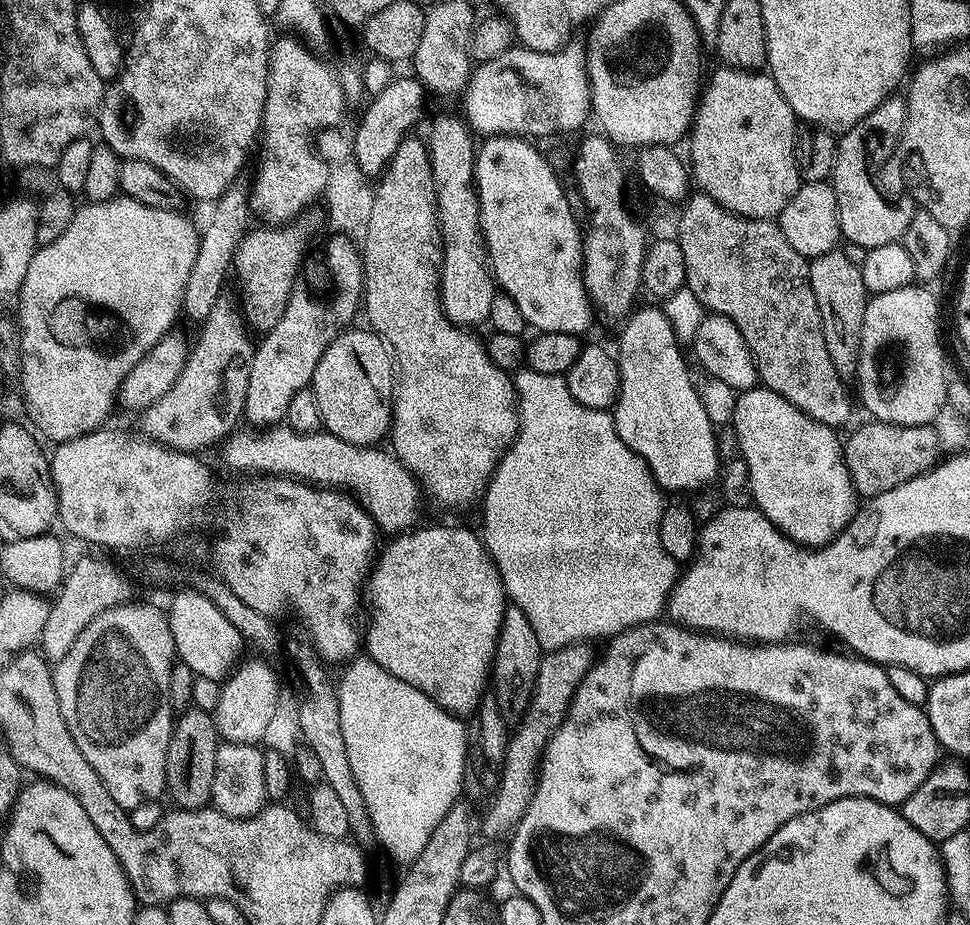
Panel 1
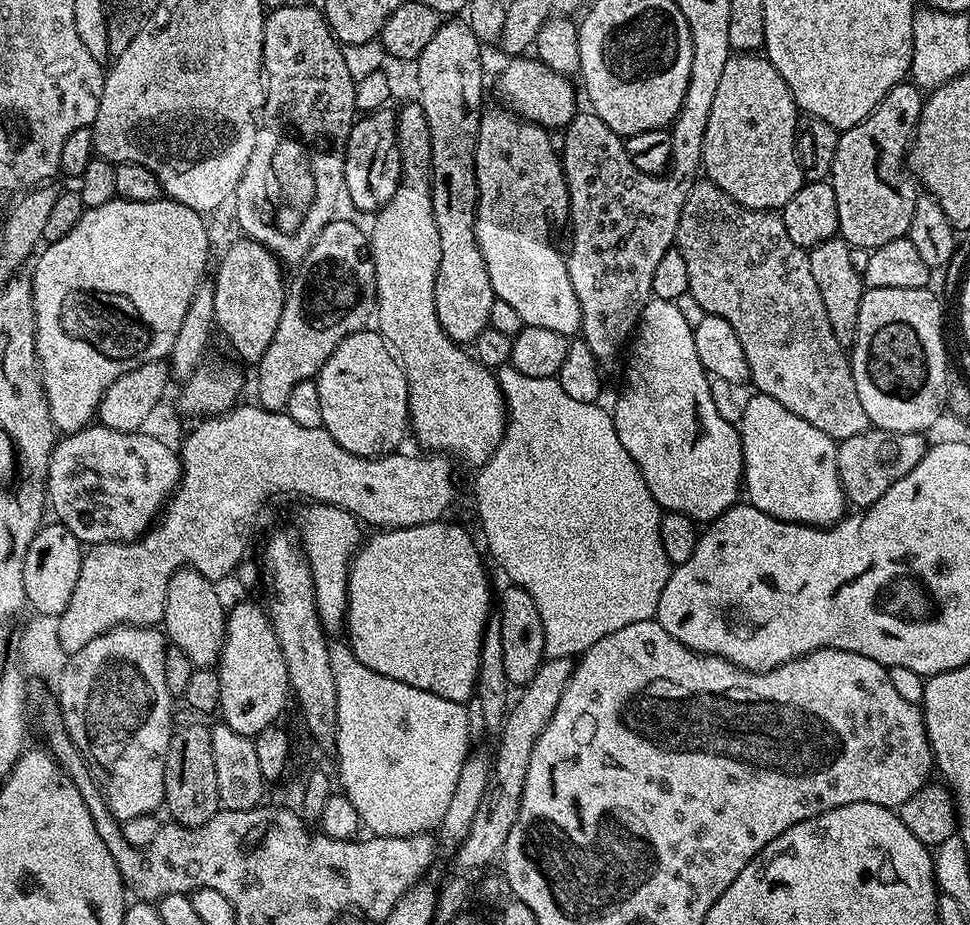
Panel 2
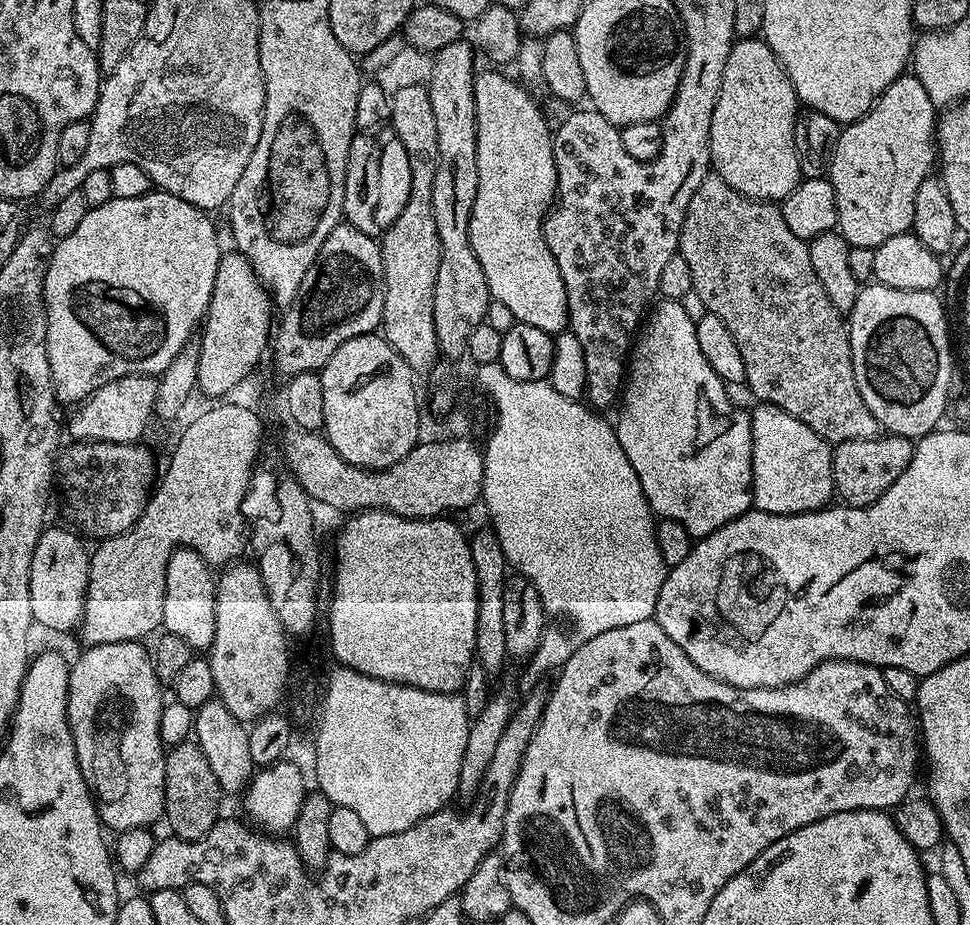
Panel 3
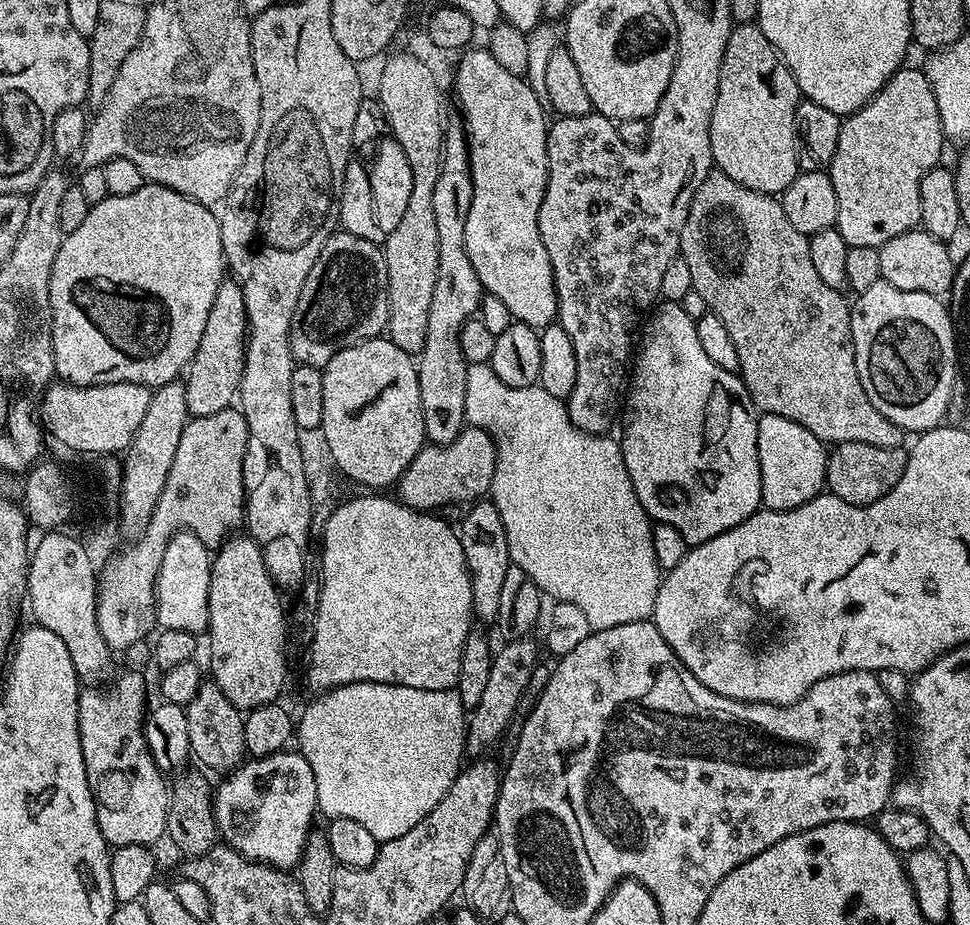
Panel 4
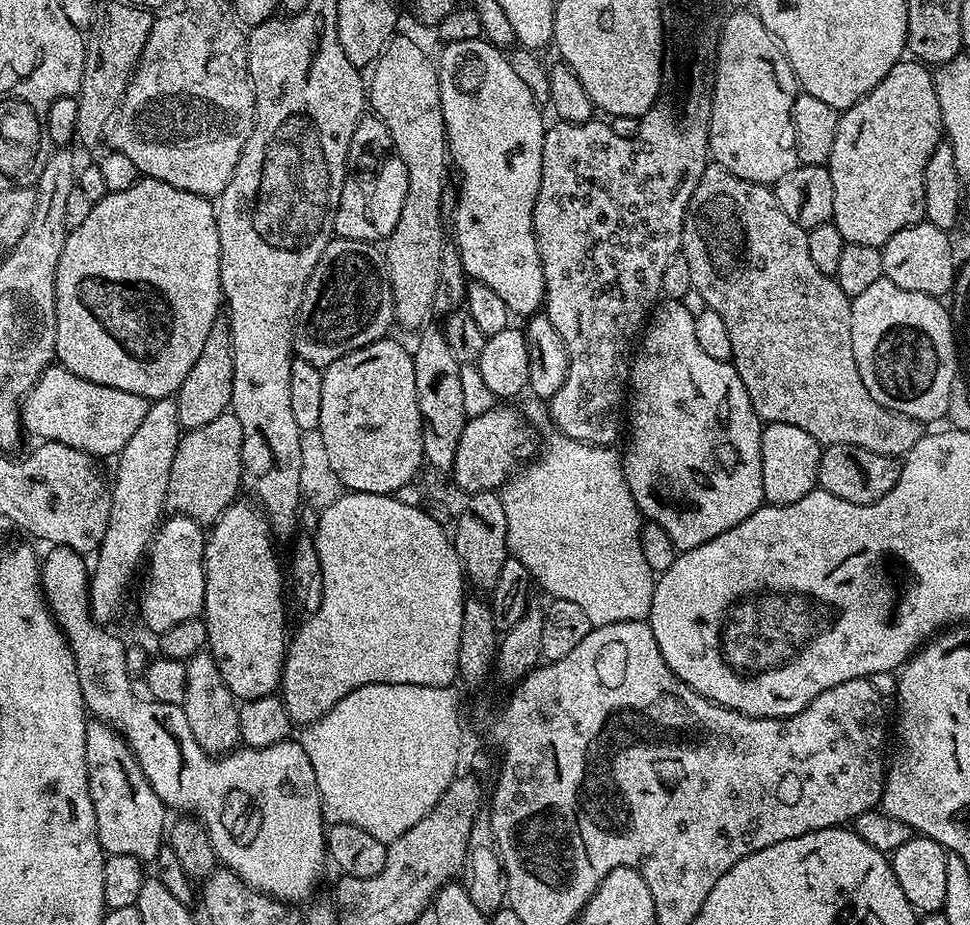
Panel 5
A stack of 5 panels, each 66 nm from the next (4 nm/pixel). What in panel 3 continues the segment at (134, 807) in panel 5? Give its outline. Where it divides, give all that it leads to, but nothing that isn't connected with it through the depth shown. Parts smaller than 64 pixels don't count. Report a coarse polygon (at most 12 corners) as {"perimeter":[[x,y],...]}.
{"perimeter":[[139,640],[85,647],[68,725],[100,823],[164,814],[166,699]]}

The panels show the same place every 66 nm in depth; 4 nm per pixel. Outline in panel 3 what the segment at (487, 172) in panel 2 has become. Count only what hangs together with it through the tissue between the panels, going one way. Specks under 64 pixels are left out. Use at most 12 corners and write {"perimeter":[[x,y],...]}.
{"perimeter":[[503,71],[475,73],[470,246],[491,299],[568,328],[544,241],[553,129]]}

